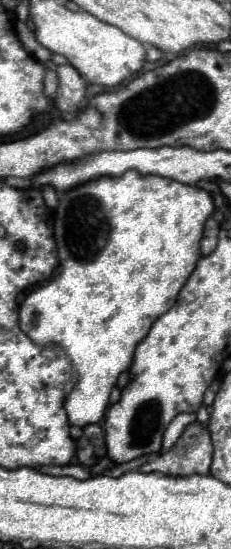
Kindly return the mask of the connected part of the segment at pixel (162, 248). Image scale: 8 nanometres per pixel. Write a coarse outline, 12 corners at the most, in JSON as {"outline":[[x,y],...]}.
{"outline":[[128,170],[62,192],[62,272],[20,330],[104,418],[200,260],[206,190]]}

